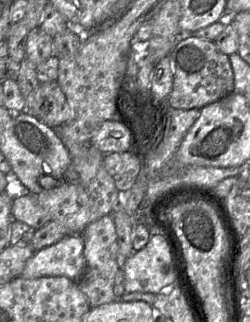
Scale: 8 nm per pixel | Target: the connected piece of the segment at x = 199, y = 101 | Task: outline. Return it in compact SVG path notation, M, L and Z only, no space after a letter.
M191 35L179 41L169 54L173 67L173 87L165 101L165 108L201 109L234 92L234 75L229 56L220 52L214 41Z

